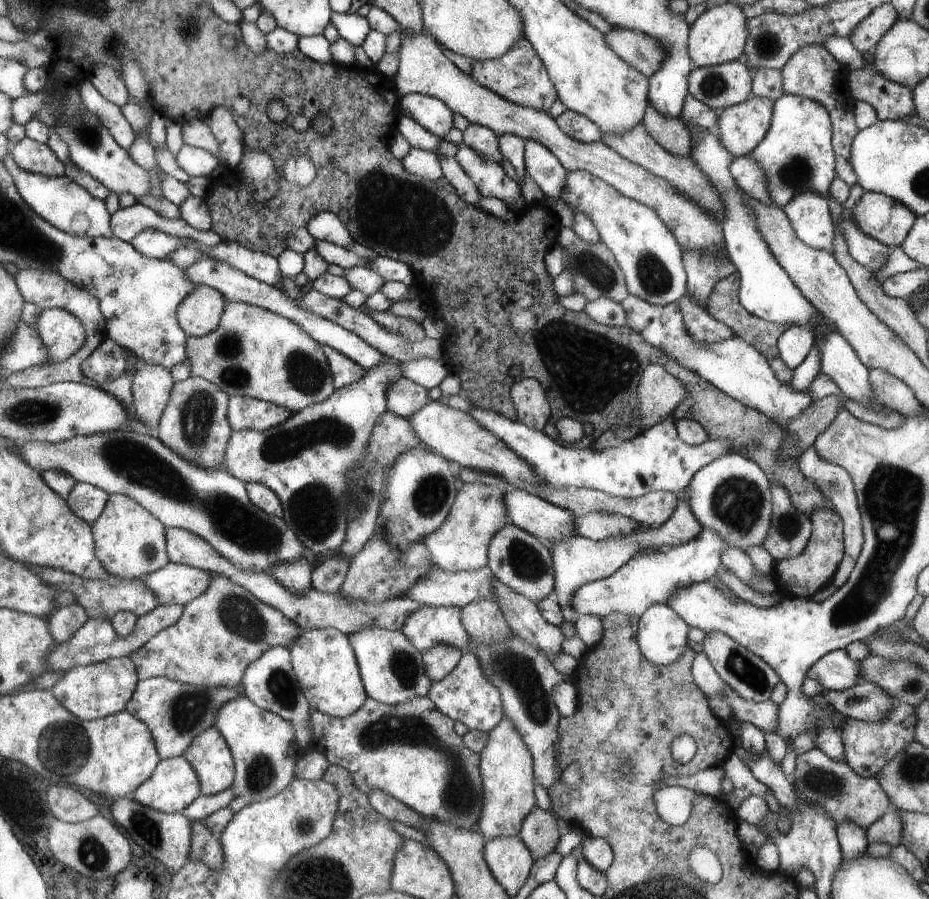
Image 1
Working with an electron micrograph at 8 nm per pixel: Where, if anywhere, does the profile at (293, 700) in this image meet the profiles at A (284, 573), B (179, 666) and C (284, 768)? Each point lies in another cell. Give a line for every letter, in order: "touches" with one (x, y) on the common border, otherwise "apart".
A: apart
B: touches (258, 657)
C: touches (276, 715)

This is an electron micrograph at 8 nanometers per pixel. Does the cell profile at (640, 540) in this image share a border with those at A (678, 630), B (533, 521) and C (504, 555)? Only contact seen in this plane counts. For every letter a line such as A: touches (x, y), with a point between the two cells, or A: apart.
A: apart
B: touches (564, 538)
C: touches (552, 572)

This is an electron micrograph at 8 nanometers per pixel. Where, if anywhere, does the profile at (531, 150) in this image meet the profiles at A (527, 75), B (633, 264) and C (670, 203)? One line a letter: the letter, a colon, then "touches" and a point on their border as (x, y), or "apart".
A: apart
B: touches (562, 185)
C: touches (549, 150)

